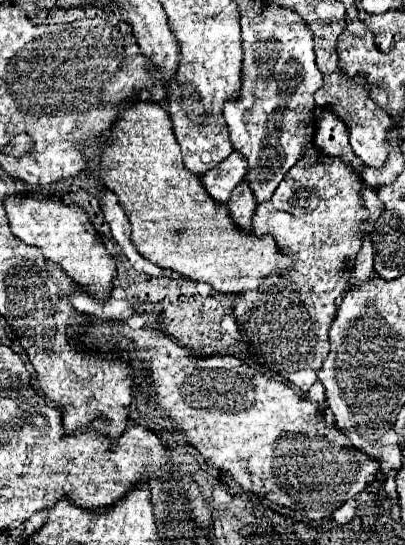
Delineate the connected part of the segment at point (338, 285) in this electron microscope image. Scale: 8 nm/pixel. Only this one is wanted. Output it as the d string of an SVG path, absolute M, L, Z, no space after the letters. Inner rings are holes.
M314 144L309 147L305 149L305 156L285 174L273 198L269 202L257 204L253 214L253 234L273 236L281 254L293 254L293 268L285 268L285 272L273 272L275 276L267 276L261 288L239 292L233 304L233 316L241 334L233 356L245 360L249 366L267 368L267 372L283 376L303 394L307 394L307 390L317 382L317 372L329 354L329 326L335 320L337 306L349 284L353 260L363 242L360 234L363 221L369 217L369 212L361 204L363 184L349 164L325 156Z

